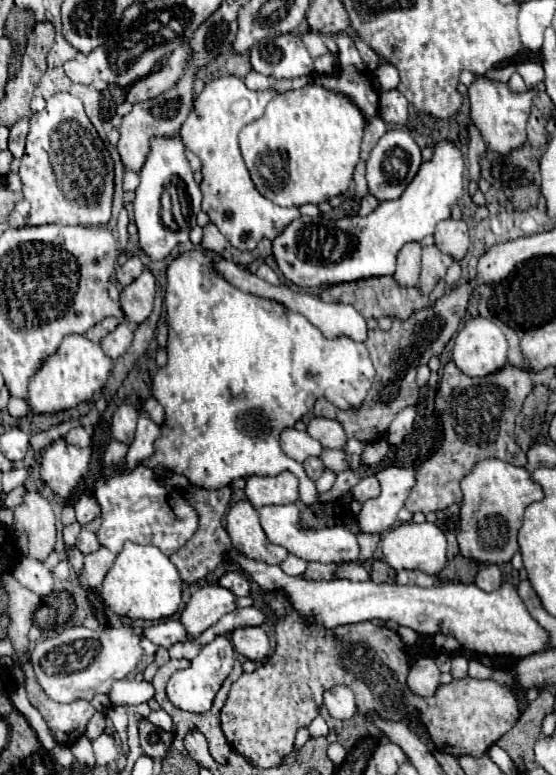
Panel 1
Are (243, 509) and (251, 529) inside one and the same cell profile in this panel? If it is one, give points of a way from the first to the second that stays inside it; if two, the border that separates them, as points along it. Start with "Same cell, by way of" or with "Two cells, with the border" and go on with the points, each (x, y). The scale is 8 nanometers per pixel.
Same cell, by way of (252, 518)

